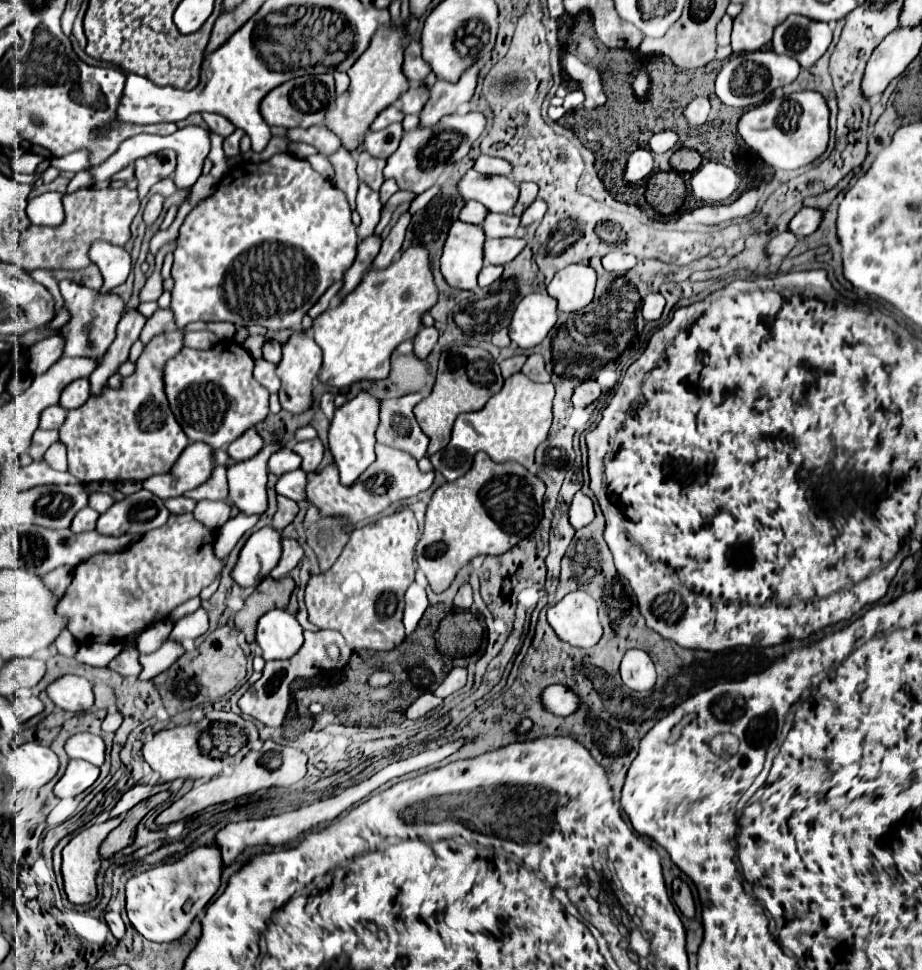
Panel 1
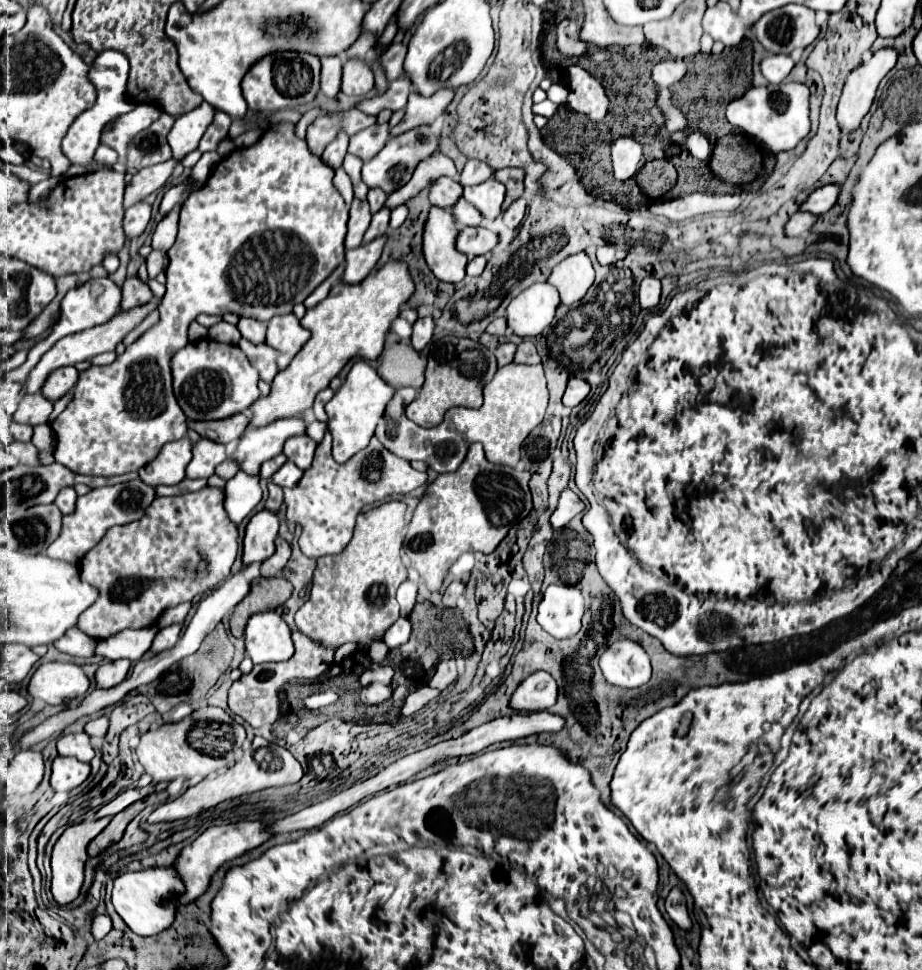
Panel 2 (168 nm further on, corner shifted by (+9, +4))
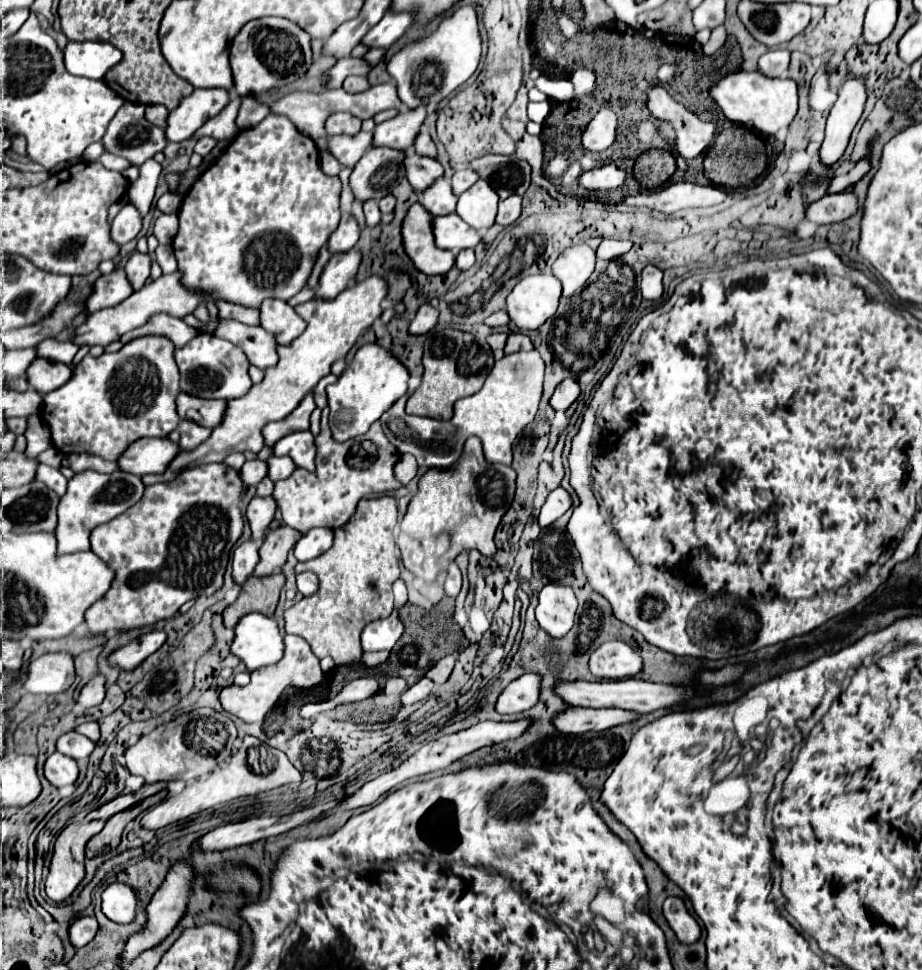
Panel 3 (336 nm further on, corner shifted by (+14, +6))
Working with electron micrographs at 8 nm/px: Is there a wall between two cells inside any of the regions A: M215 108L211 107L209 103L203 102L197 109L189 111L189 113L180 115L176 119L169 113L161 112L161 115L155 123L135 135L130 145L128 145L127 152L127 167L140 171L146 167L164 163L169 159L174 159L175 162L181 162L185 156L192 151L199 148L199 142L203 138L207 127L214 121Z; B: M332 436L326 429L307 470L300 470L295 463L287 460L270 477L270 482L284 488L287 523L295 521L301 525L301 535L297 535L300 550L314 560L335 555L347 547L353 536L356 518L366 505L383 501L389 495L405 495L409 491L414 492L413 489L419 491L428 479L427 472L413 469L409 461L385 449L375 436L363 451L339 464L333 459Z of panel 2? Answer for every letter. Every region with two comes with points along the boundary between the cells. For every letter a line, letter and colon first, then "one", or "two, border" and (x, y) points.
A: two, border (175, 119), (166, 135), (172, 157)
B: two, border (304, 470), (301, 478), (293, 487), (284, 488)

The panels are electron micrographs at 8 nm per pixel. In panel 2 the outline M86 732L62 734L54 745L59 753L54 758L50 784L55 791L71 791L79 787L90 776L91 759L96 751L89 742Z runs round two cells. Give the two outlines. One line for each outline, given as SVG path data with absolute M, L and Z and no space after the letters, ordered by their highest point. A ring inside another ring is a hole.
M86 732L59 735L57 737L59 741L54 741L54 745L59 753L58 756L76 757L76 759L84 763L91 762L96 751L92 748L89 737Z
M56 756L52 765L50 784L55 791L71 791L79 787L91 773L90 763L76 757Z

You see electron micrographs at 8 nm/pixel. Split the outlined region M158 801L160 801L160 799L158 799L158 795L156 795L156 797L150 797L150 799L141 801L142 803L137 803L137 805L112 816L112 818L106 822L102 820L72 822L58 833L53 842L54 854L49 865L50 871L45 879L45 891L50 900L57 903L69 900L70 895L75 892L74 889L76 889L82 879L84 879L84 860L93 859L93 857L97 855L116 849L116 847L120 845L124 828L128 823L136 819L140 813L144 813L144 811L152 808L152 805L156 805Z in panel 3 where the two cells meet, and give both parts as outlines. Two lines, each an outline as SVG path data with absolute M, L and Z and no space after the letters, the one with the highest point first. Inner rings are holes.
M158 795L150 797L150 799L141 801L142 803L137 803L137 805L129 807L108 819L105 822L104 829L97 833L95 837L92 837L86 844L85 856L87 859L93 859L97 855L116 849L120 845L124 828L128 823L136 819L140 813L144 813L144 811L152 808L152 805L156 805L158 801L160 801Z
M102 820L72 822L57 834L53 842L54 854L49 865L50 871L45 879L45 891L50 900L60 903L69 900L70 895L75 892L74 889L80 885L85 875L84 860L87 859L85 856L86 844L97 833L100 833L104 829L104 826L105 822Z

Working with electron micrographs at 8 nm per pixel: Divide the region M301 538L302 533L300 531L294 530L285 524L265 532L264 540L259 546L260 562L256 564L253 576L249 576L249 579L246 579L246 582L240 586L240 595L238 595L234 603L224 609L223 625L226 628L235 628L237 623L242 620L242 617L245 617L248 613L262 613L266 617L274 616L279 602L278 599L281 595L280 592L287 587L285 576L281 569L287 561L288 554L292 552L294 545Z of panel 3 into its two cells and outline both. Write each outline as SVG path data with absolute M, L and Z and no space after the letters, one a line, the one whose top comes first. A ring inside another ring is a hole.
M281 524L276 529L267 530L259 546L260 562L256 564L253 576L267 577L281 570L287 561L288 554L301 538L300 531L285 524Z
M282 570L267 577L249 576L240 586L240 595L234 603L224 609L223 625L229 629L235 628L248 613L262 613L266 617L273 617L280 592L286 587Z

